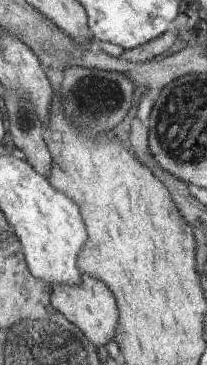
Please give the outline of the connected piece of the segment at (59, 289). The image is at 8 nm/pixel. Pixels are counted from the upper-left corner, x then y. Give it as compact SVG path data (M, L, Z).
M82 274L83 282L79 286L75 284L55 284L52 286L51 298L55 308L60 310L75 326L83 330L85 336L93 344L104 346L111 340L115 340L117 324L120 321L120 306L113 291L101 282L99 278L93 278L91 274Z

